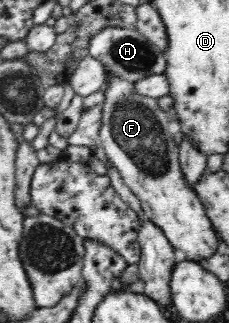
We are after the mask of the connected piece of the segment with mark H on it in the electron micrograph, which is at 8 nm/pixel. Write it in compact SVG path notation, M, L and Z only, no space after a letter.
M104 27L91 37L86 48L91 56L103 62L105 71L111 70L132 82L163 73L167 67L164 52L135 28Z

